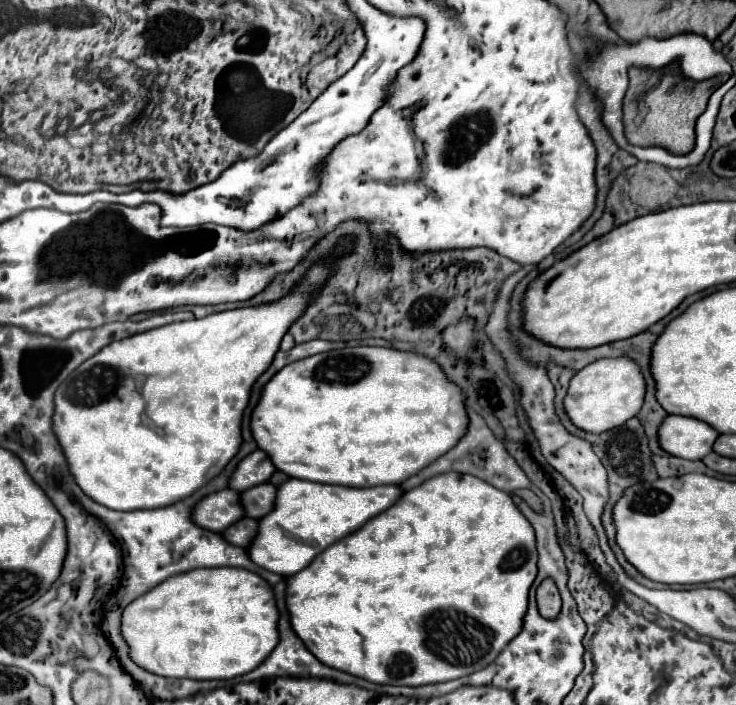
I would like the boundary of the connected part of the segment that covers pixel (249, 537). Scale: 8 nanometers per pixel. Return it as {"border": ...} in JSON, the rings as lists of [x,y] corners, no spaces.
{"border":[[[244,518],[240,520],[240,524],[228,528],[228,532],[224,532],[224,536],[228,536],[230,544],[240,544],[242,548],[248,548],[250,542],[256,538],[258,534],[258,520],[254,518]]]}

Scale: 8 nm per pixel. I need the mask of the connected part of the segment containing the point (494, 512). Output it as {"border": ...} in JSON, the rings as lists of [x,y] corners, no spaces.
{"border":[[[450,472],[444,476],[436,476],[432,480],[426,480],[422,486],[414,490],[408,490],[404,494],[404,500],[400,500],[400,504],[394,504],[392,508],[388,508],[388,512],[382,512],[380,516],[376,516],[376,520],[370,520],[368,524],[364,524],[364,528],[348,536],[348,540],[340,540],[340,544],[332,544],[332,548],[316,556],[316,560],[308,568],[304,568],[304,572],[290,576],[288,590],[286,590],[286,606],[290,610],[290,622],[292,622],[294,632],[300,636],[300,640],[304,640],[306,648],[324,664],[336,670],[354,674],[374,684],[426,686],[426,684],[440,684],[440,682],[456,680],[492,664],[492,660],[496,660],[496,656],[504,650],[504,646],[520,634],[522,620],[528,610],[528,592],[536,576],[538,576],[536,534],[534,534],[532,524],[516,508],[512,498],[506,492],[494,486],[488,486],[480,478],[474,478],[470,474]]]}

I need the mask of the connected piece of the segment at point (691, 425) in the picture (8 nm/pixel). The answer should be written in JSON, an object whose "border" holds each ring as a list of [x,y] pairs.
{"border":[[[668,416],[660,426],[660,446],[668,454],[686,460],[702,460],[708,456],[718,436],[716,428],[688,416]]]}

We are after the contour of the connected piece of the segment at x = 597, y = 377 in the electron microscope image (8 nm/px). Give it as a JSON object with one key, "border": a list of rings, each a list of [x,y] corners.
{"border":[[[628,356],[600,358],[582,368],[580,372],[576,372],[576,376],[570,380],[564,406],[570,420],[578,428],[600,434],[616,426],[622,426],[626,420],[634,418],[644,404],[644,394],[646,394],[646,380],[642,376],[640,366],[632,358]]]}

